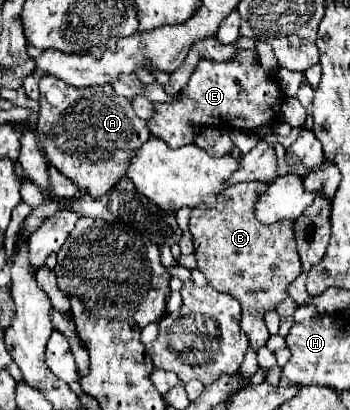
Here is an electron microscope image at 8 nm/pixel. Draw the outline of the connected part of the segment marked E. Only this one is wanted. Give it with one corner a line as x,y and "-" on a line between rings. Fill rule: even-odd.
240,49
232,59
216,63
202,59
196,67
196,71
190,77
190,83
182,89
180,99
174,103
154,103
154,115
148,119
148,129
152,135
164,139
168,147
178,149
186,143
194,141
196,127
232,127
232,129
258,129
274,121
280,113
276,113
276,105
284,103
284,93
274,77
270,77
262,65
258,63
258,57
252,49

